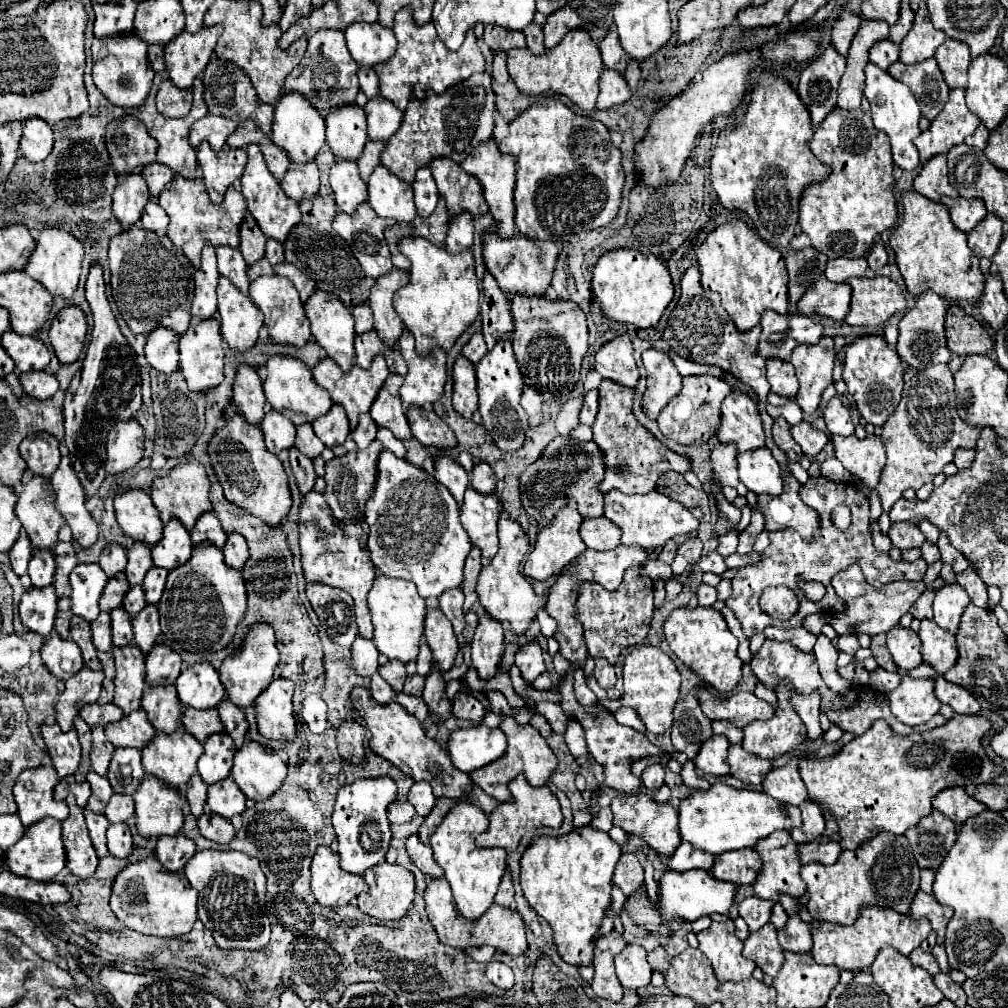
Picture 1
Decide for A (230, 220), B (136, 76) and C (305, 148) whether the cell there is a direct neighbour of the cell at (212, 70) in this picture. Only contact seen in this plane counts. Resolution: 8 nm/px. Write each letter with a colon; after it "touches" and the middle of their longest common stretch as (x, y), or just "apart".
A: apart
B: apart
C: touches (272, 119)

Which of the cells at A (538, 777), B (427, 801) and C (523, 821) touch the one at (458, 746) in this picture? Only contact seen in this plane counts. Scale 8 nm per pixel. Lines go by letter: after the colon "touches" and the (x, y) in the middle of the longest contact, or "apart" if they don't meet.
A: touches (496, 758)
B: apart
C: apart

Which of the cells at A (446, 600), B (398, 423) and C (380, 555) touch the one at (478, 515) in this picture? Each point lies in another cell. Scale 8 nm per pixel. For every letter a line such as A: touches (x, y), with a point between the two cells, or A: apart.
A: apart
B: apart
C: touches (463, 526)

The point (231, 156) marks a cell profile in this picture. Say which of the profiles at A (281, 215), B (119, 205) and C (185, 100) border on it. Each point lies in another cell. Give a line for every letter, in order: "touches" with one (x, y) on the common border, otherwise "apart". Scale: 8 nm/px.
A: touches (244, 168)
B: apart
C: apart

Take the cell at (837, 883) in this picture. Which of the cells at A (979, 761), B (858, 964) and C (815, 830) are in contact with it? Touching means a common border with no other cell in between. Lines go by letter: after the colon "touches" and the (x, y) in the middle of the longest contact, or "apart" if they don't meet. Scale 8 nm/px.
A: touches (874, 836)
B: touches (858, 914)
C: apart

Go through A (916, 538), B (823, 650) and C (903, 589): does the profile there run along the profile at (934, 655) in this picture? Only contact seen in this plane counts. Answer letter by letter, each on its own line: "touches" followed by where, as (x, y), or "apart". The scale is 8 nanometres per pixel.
A: apart
B: apart
C: apart

